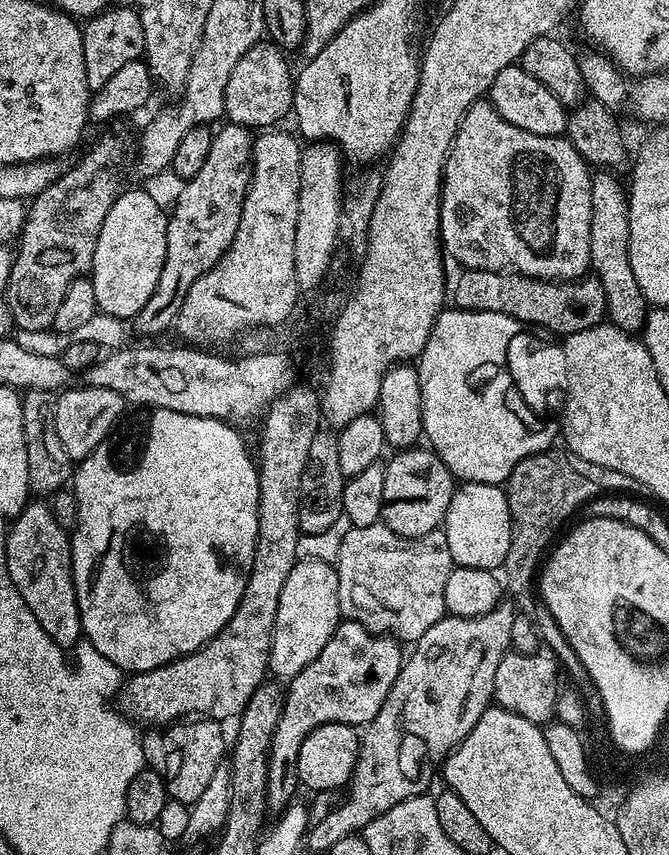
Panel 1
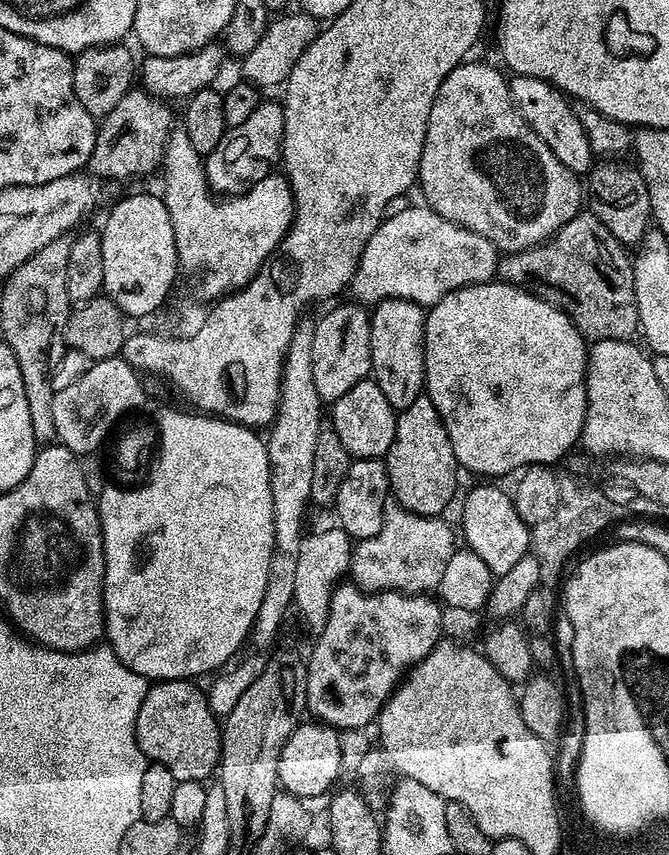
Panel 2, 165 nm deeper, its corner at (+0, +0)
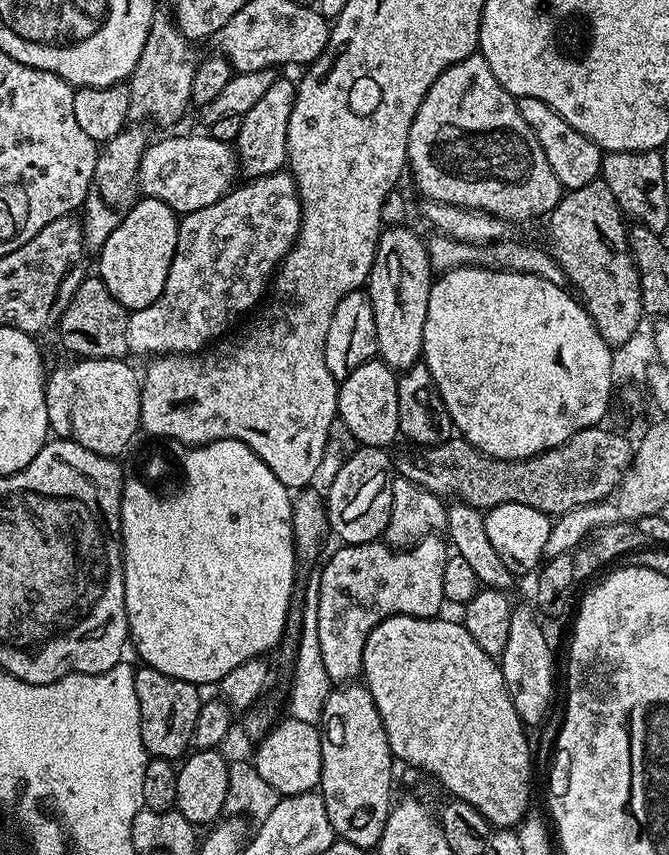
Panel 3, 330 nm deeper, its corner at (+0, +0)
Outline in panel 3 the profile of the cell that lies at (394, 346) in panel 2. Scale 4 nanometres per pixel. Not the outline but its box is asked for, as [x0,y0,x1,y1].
[366,226,434,370]

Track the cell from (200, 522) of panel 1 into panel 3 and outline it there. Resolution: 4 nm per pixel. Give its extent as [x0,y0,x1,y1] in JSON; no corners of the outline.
[120,440,298,686]

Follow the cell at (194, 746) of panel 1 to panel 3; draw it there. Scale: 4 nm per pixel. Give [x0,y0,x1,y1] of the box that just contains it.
[134,666,202,761]

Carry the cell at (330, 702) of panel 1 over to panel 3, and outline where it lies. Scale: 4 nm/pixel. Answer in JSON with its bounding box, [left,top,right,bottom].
[314,534,450,682]

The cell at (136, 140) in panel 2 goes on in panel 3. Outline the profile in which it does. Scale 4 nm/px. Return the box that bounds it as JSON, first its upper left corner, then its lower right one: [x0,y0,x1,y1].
[126,10,198,124]

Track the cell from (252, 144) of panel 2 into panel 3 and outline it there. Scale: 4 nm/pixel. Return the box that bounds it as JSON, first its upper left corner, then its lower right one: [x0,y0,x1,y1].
[234,78,296,177]

